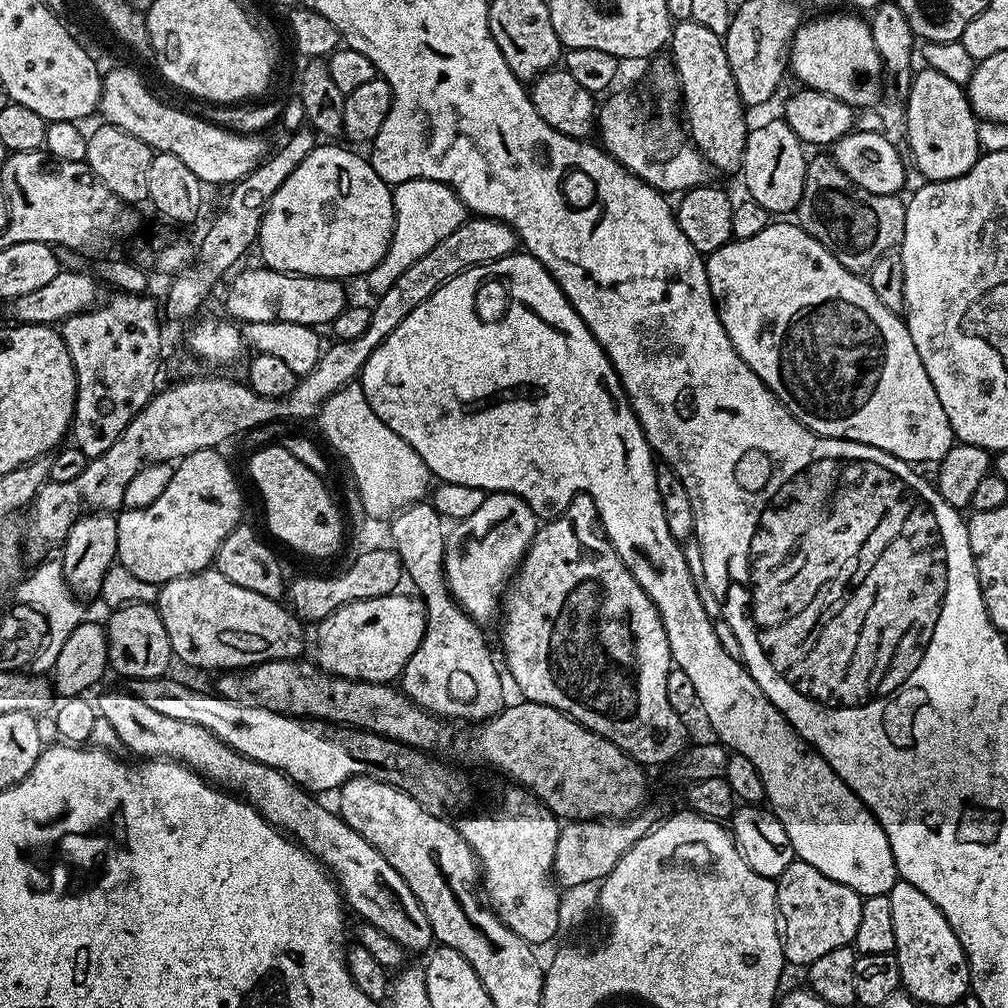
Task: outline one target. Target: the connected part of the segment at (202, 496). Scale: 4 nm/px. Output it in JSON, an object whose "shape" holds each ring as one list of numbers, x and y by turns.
{"shape":[[207,448,184,457,156,500,145,508,129,507,116,516,120,566,143,582,157,585,213,567,222,542,241,523,240,511,244,508,236,476,220,454]]}

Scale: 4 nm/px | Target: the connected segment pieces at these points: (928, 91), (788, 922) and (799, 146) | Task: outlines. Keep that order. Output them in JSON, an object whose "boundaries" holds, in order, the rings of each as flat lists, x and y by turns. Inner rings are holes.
{"boundaries":[[[933,68,921,69,911,77,907,89,908,109,904,112,908,119,908,148,912,151,912,160,925,181,958,178,982,155,978,117,972,110,967,91,958,82]],[[795,858,776,880,776,910,784,941,784,958,789,965,807,966,830,950,849,947,858,934,864,905,860,893,826,878,814,866]],[[783,118,768,120,751,129,748,133,742,175,748,187,747,195,758,206,766,206,769,214,776,212,795,213,796,207,802,202,802,186,806,186,806,170,809,157,804,156,805,145,790,130]]]}

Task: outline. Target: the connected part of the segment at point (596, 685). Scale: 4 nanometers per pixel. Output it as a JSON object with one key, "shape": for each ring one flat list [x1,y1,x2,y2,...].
{"shape":[[577,494,567,501,565,508,568,508,565,512,563,509,555,518,549,519,545,523,548,524,545,528,544,525,537,527,536,536,518,569,518,575,515,577,510,591,503,597,503,607,505,609,508,607,508,613,504,616,504,660,508,663,508,672,512,675,513,682,520,687,520,692,524,695,521,697,525,701,545,704,554,710,565,712,567,716,572,717,582,726,586,726,594,734,614,742,614,746,621,748,626,755,632,757,641,766,668,763,671,765,685,751,690,739,681,713,675,712,677,709,674,707,671,697,668,696,668,676,673,672,674,665,666,626,662,624,662,618,654,606,654,602,646,594,646,590,642,590,642,586,638,586,634,574,626,568,622,558,618,556,614,546,608,541,608,535,605,534,604,527,600,524,600,515,592,498]]}

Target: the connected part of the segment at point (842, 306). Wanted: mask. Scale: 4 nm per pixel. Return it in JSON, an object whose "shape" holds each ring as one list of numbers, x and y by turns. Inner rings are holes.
{"shape":[[770,222,766,226,766,230,761,230,760,233,754,234,754,238,742,238,741,240,731,239,726,246,722,246,718,250,707,253,706,274,710,282,712,297,716,303,716,312,720,315,720,321,726,330,726,334,730,338,730,342,734,346,734,350,738,350,738,354,746,362,746,366,750,366,750,370,754,370,754,374,758,374,760,381,780,399,781,404,787,408,789,414,791,414,794,419,802,421,811,432,816,432,819,436,829,436,830,438,838,438,839,440,853,440,859,444,869,444,878,450,882,450,886,454,890,454,894,458,906,460,913,466,921,466,920,464,926,463,927,460,939,462,953,446,954,437,952,427,946,418,946,410,942,410,942,402,938,402,938,394,934,394,934,386,930,382,930,374,926,374,926,366,922,366,922,358,918,358,918,350,914,350,914,338,910,338,907,323,905,323,897,313,890,311,886,306,882,306,878,294,874,294,874,290,868,285,868,281,863,275,854,273,846,266,842,266,842,262,838,262,838,258,834,258,834,254,830,250,826,250,822,247,813,236,806,234,806,230,802,230,799,223,791,223,792,224,776,224,776,222]]}

